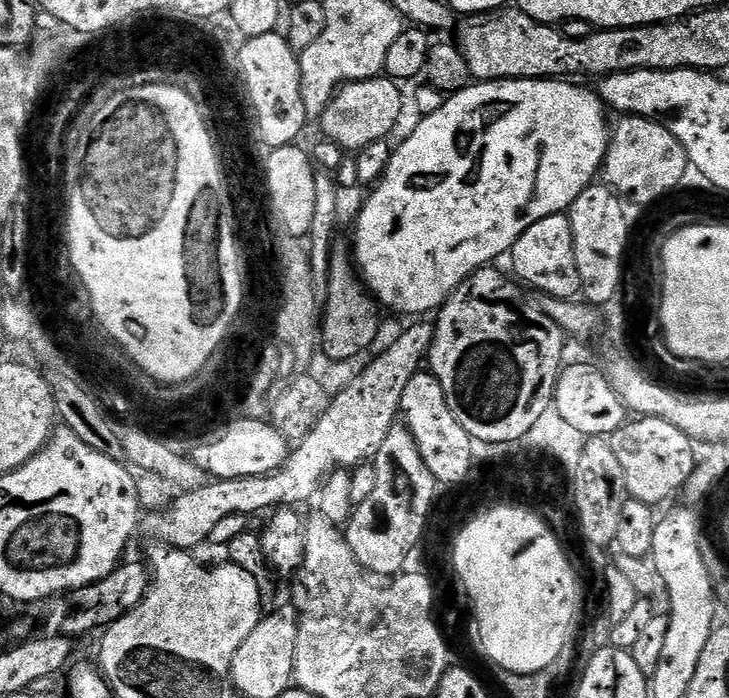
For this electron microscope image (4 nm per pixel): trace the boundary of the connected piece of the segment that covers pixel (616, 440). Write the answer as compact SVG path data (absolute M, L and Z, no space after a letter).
M642 416L629 419L618 431L612 433L610 441L619 461L622 462L629 497L643 504L659 506L659 504L666 503L679 488L681 491L687 485L692 473L698 468L698 464L696 464L697 445L689 436L682 434L682 430L678 430L678 426L670 426L670 422L666 422L662 418Z

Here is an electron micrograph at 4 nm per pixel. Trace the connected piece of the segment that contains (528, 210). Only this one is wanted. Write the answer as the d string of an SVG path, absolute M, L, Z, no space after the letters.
M557 78L555 80L485 80L483 82L472 82L469 83L468 87L462 89L460 92L453 92L451 95L445 99L444 105L442 105L440 110L436 110L434 114L423 117L419 122L420 125L405 138L404 141L399 145L395 145L390 162L386 166L386 170L382 174L382 178L374 185L371 189L372 192L368 196L368 201L360 208L360 213L356 216L356 244L354 240L354 259L356 261L356 267L364 281L368 286L368 291L376 297L377 301L385 309L393 308L396 312L405 312L406 315L412 316L408 318L420 318L423 312L429 312L429 314L435 313L438 309L445 304L452 296L452 292L462 281L468 276L473 276L476 271L485 266L491 265L496 262L496 259L500 255L511 253L512 247L516 244L518 237L526 231L530 226L534 226L534 222L542 222L542 218L547 216L558 216L569 211L572 203L578 196L590 187L594 181L601 175L602 169L604 167L604 155L608 152L608 141L610 139L610 120L607 120L604 115L606 115L606 109L602 101L600 101L599 95L595 91L592 92L588 88L579 88L579 83L569 82L564 78Z

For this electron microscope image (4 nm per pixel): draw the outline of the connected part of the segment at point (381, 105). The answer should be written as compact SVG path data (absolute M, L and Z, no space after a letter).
M387 78L359 80L344 85L318 118L318 124L324 131L323 139L331 140L343 150L355 154L361 148L370 146L370 142L391 137L400 120L400 111L404 108L404 96L400 88L397 81Z

